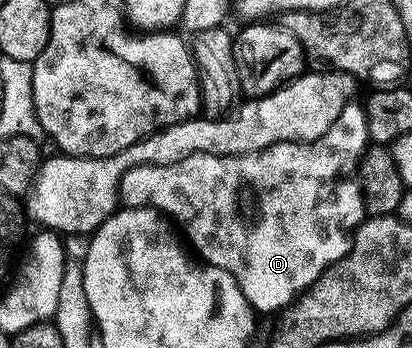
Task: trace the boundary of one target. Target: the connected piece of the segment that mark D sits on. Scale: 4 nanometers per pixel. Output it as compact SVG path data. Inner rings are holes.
M355 104L344 107L341 115L337 115L337 123L316 141L270 145L260 153L242 153L239 157L194 153L177 163L133 167L125 171L119 184L120 202L133 209L144 206L158 209L172 222L180 221L189 245L191 240L190 248L206 264L221 267L233 275L256 314L278 314L329 265L347 254L355 230L365 220L359 160L369 144L369 123L366 108Z

